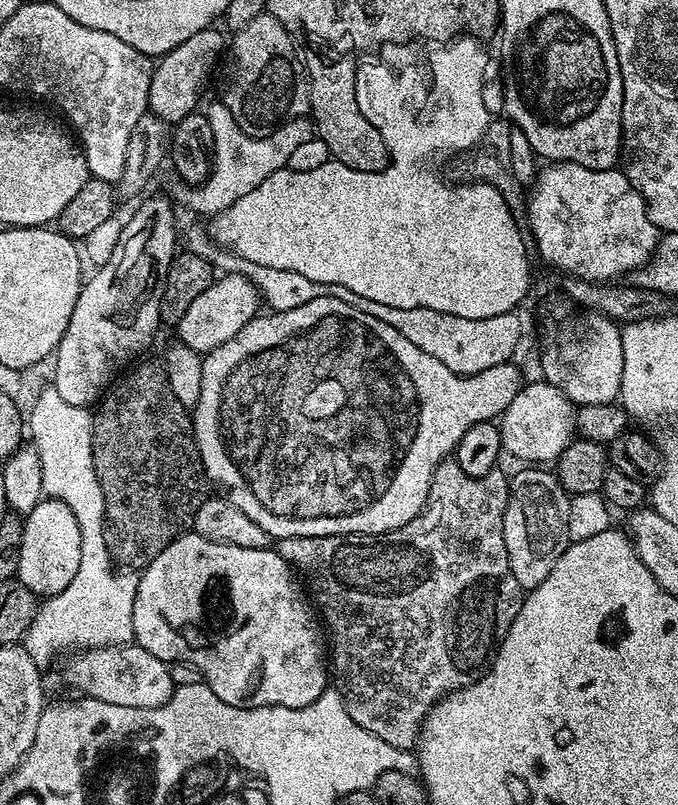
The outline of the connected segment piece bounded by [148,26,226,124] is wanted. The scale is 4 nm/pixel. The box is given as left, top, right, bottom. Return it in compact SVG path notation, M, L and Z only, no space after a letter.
M217 27L204 28L161 57L154 67L149 90L149 111L167 124L175 124L197 109L204 84L226 50L225 33Z

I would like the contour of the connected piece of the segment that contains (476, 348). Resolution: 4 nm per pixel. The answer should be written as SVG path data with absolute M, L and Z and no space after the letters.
M367 303L366 314L374 314L374 318L382 318L394 330L401 332L418 350L426 350L430 358L438 358L442 366L450 366L459 376L473 376L482 370L490 370L490 366L507 364L513 359L516 347L520 344L520 320L516 312L494 314L494 318L458 318L454 314L442 314L438 310L425 308L391 308L381 303Z

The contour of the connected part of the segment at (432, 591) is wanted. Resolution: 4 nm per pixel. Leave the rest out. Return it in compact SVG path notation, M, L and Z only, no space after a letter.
M449 458L443 460L434 470L424 508L406 526L395 528L392 532L383 532L381 536L281 536L275 541L274 551L302 577L330 633L330 668L334 673L335 687L344 700L350 718L354 718L354 722L358 722L362 730L370 730L370 734L382 738L382 742L390 742L390 746L409 750L417 747L424 719L432 711L432 707L449 692L456 692L459 688L465 688L480 680L499 648L500 641L510 630L514 618L524 604L525 589L521 588L518 578L514 578L506 554L504 515L508 505L509 483L509 477L504 477L500 470L487 472L482 478L470 478L470 474L462 471L462 466L458 466L454 458Z

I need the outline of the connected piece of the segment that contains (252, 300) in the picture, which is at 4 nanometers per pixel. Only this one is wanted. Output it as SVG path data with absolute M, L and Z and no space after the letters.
M237 272L221 275L219 278L213 279L212 284L206 286L206 290L202 290L202 294L198 294L198 298L194 298L190 310L186 310L186 314L182 314L178 325L179 343L201 354L213 352L218 346L222 346L222 342L230 342L230 338L234 338L238 334L238 330L242 330L242 326L249 324L258 315L259 308L256 307L261 307L261 304L260 293L245 276L240 276Z

